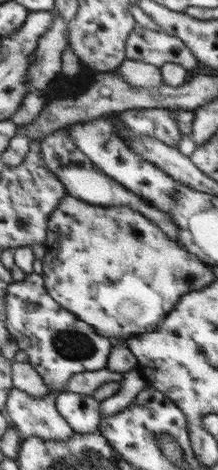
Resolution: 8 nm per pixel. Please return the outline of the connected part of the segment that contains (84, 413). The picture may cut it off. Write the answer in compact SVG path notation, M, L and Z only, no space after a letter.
M64 390L60 392L56 406L75 432L99 432L103 415L102 401L98 398Z

